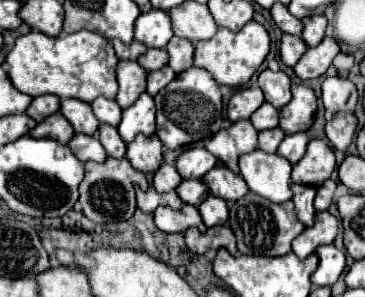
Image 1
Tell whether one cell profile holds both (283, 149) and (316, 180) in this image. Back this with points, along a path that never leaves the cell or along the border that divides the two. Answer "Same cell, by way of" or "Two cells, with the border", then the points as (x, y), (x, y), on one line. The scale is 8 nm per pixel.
Two cells, with the border (293, 165), (297, 164), (304, 157), (304, 154), (307, 150), (308, 142), (312, 138)

